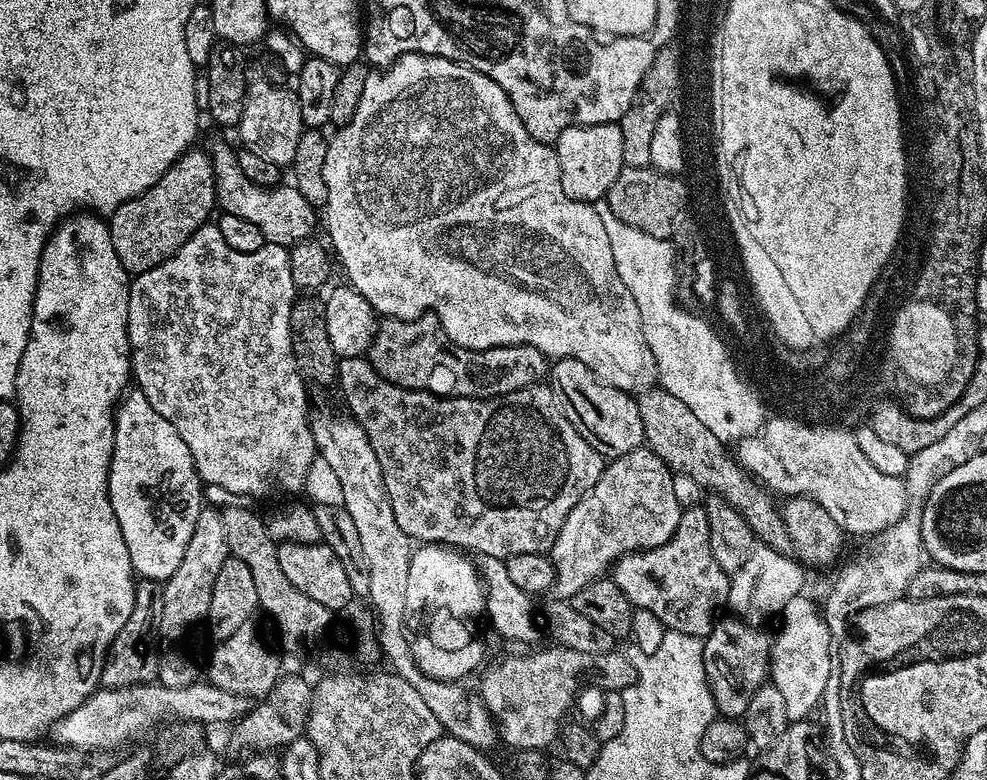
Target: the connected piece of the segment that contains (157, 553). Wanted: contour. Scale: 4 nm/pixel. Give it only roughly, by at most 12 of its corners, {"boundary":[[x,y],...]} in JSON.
{"boundary":[[121,399],[108,493],[132,571],[166,581],[202,507],[190,446]]}

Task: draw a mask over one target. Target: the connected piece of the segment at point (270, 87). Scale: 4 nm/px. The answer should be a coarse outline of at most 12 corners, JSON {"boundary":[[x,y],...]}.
{"boundary":[[249,75],[240,140],[287,169],[306,131],[291,87]]}

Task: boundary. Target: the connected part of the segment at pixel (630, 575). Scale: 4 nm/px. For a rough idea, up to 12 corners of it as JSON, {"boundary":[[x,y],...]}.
{"boundary":[[704,506],[610,578],[665,629],[708,636],[730,576]]}

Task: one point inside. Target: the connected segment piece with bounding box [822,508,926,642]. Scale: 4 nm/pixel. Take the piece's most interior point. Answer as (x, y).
(882, 573)

